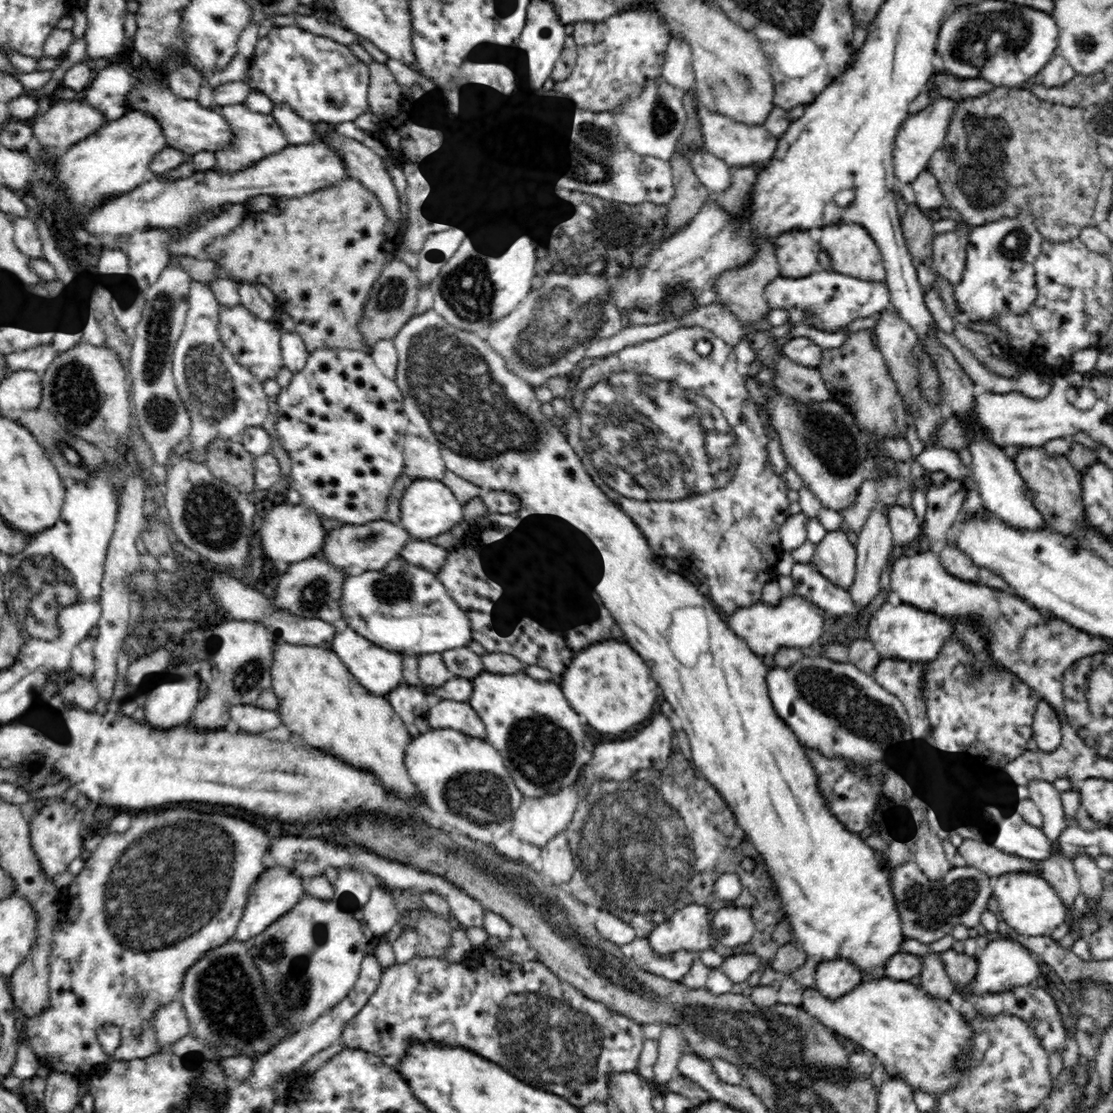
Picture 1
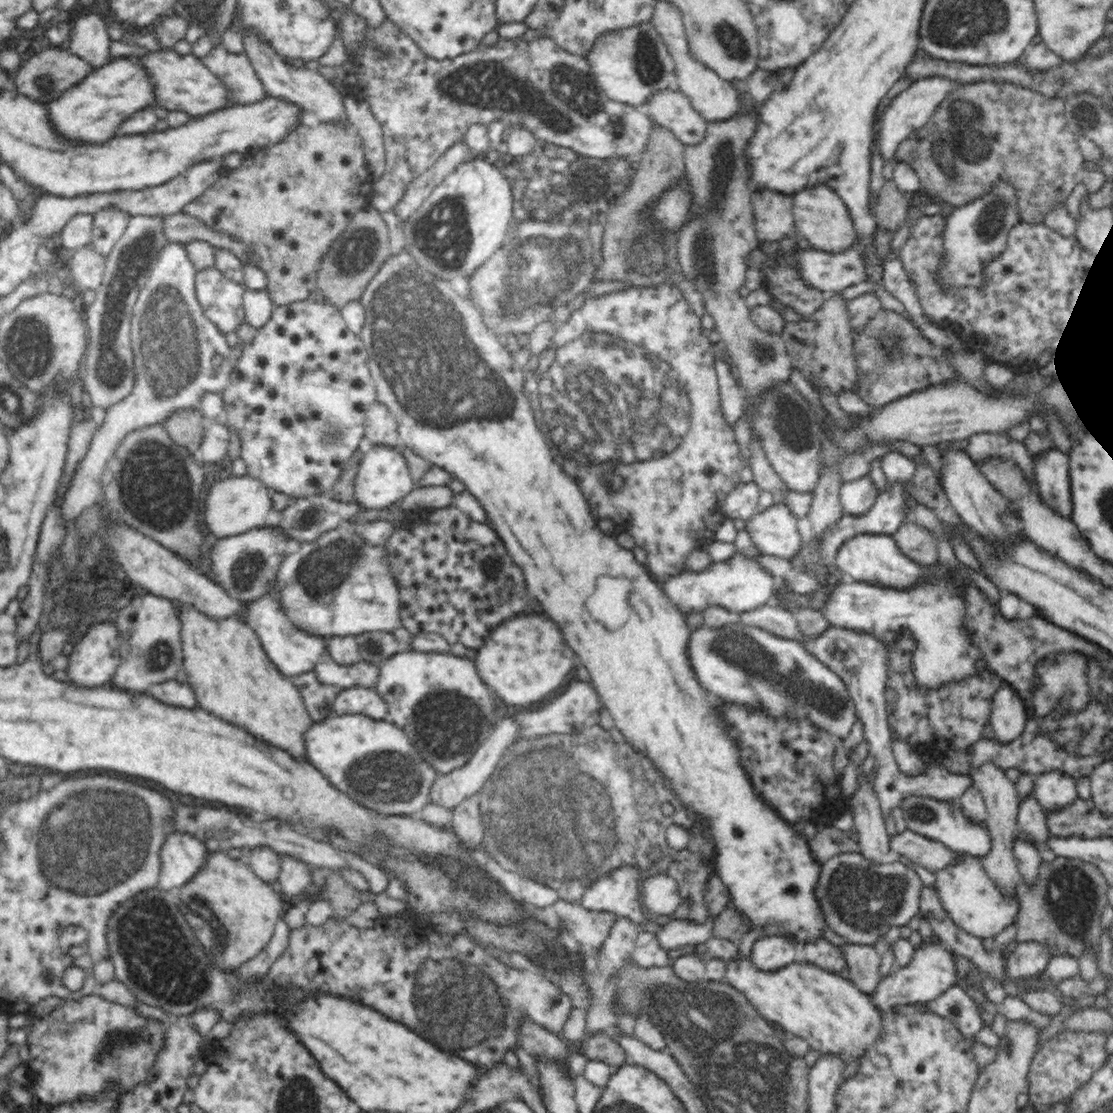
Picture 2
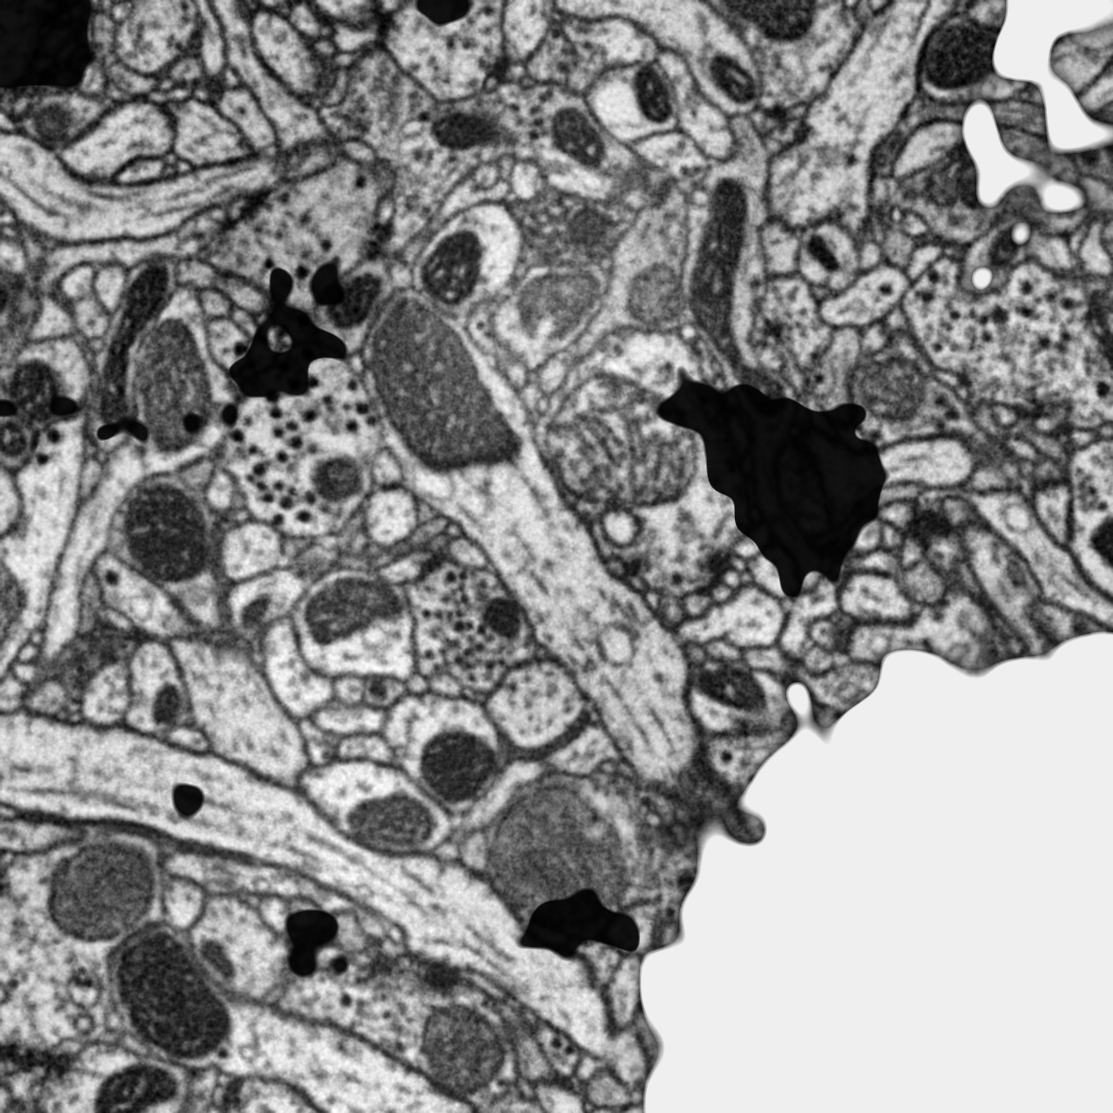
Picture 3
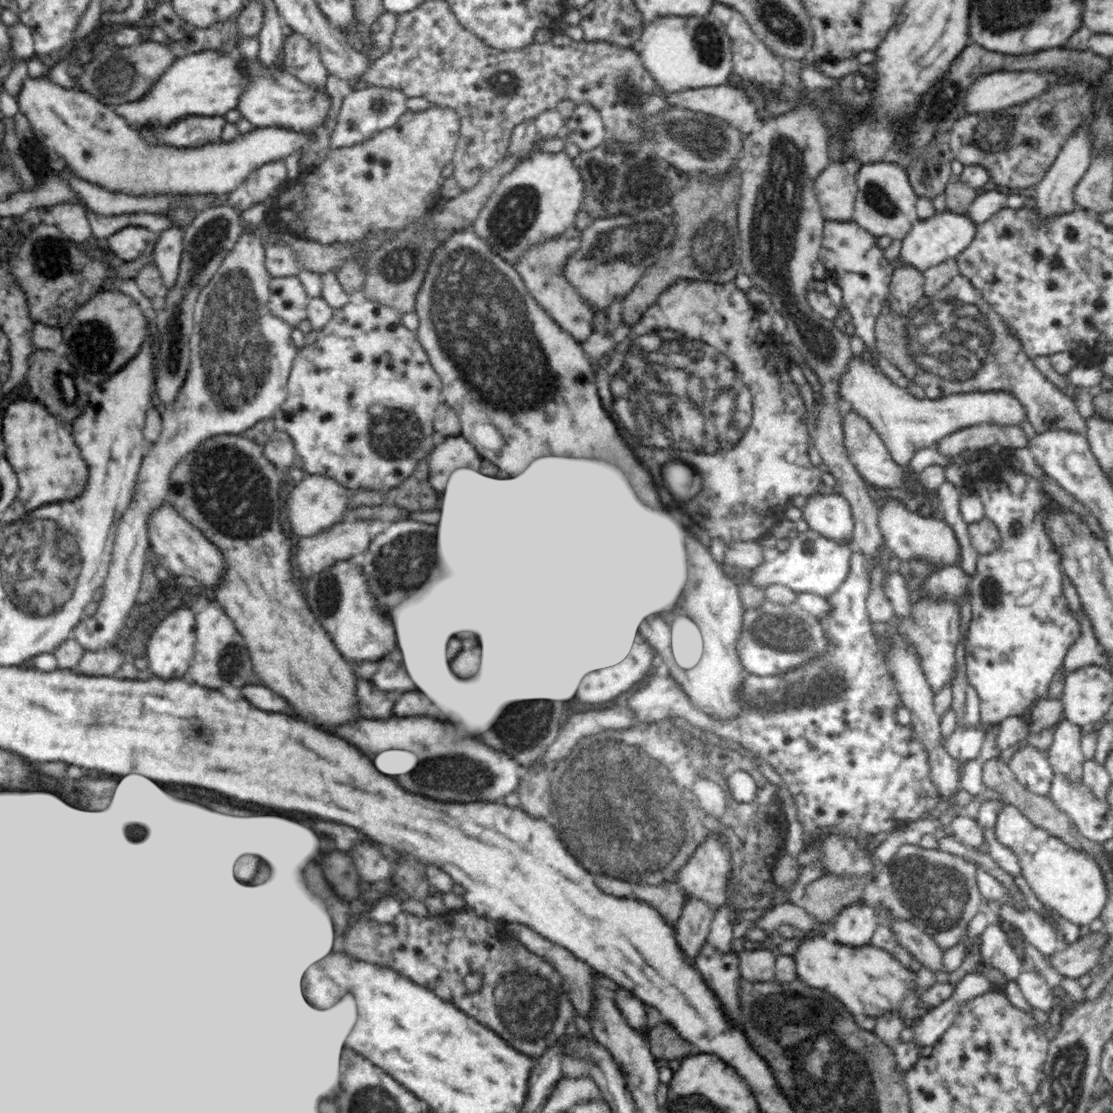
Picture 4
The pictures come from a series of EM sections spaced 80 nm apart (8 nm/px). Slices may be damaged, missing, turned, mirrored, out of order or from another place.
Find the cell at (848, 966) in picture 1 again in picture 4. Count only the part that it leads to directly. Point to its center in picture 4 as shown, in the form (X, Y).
(855, 925)

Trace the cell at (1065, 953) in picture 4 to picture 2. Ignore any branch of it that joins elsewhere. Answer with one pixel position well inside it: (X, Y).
(1029, 959)

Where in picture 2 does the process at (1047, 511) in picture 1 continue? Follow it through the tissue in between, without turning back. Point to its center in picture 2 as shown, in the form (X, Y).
(983, 446)

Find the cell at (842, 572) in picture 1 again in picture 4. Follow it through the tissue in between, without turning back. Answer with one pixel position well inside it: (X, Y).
(830, 516)

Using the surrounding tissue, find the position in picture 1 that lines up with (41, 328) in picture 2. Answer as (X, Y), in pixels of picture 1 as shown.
(83, 371)

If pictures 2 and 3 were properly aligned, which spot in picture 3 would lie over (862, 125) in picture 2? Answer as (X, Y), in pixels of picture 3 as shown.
(867, 168)

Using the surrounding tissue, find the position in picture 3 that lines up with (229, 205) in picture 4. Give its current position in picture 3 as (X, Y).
(171, 247)

